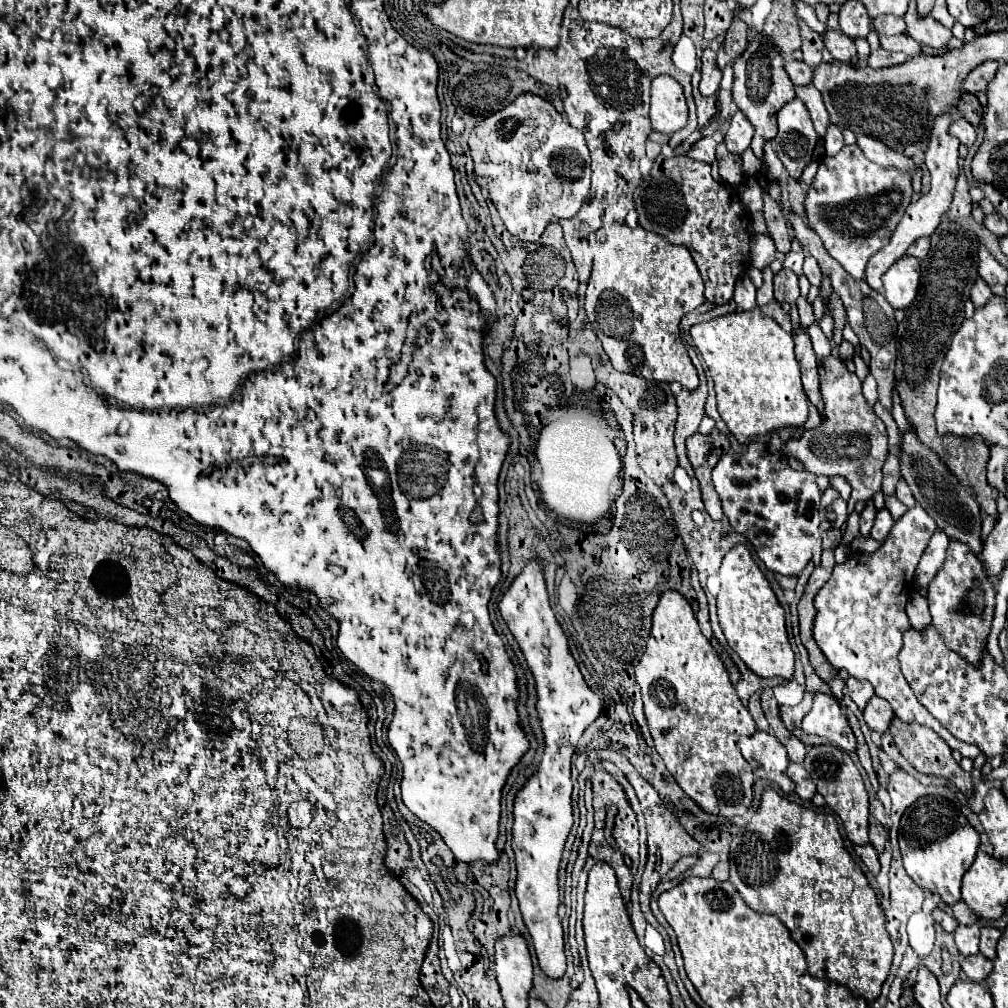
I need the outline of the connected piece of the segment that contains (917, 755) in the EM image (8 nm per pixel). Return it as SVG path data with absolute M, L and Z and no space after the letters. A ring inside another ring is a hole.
M893 718L891 726L889 726L889 734L893 736L893 742L899 748L901 756L905 756L909 760L909 764L917 772L927 774L927 776L941 776L941 778L951 780L963 792L965 798L969 798L973 794L973 780L971 780L971 776L961 770L961 766L953 760L951 748L947 746L947 742L943 742L943 738L939 738L931 728L919 726L919 724L905 724L905 722L899 722L897 718Z

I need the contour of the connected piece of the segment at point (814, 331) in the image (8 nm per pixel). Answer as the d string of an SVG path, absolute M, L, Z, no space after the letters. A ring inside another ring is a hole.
M811 324L811 326L807 328L807 334L811 336L813 350L815 350L815 354L817 354L819 360L831 356L831 340L827 340L827 336L823 334L823 330L819 330L819 326Z

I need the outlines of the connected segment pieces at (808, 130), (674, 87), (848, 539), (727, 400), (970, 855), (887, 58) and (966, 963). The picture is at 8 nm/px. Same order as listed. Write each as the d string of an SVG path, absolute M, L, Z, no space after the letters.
M799 98L787 102L777 114L779 132L773 138L775 152L783 162L789 176L799 178L803 168L813 158L813 148L817 144L817 132L811 126L811 116Z
M659 76L651 86L651 126L669 136L687 126L685 94L671 76Z
M853 512L853 514L849 516L849 520L847 520L847 528L845 528L845 536L843 536L841 544L843 544L843 546L851 546L851 542L853 542L857 536L861 536L861 534L859 534L859 514Z
M759 308L755 310L737 310L727 316L713 318L709 322L693 324L691 340L695 348L701 352L711 378L715 382L717 392L717 410L731 430L731 434L739 440L739 444L745 444L753 436L763 436L771 430L783 428L783 426L801 426L807 420L807 398L803 394L801 376L799 376L799 364L793 354L793 336L785 332L773 318L763 316Z
M923 796L923 798L919 798L919 802L915 802L915 806L909 806L901 818L899 848L901 848L901 856L903 856L903 866L905 866L907 874L915 880L915 884L925 890L931 890L933 894L939 894L945 904L953 906L961 900L961 878L975 860L975 854L979 848L979 832L967 822L967 818L959 812L959 808L953 802L949 802L947 798Z
M877 48L871 52L867 64L871 68L887 68L887 66L897 66L903 64L907 60L907 56L903 52L889 52L885 48Z
M977 954L977 956L967 956L961 964L961 970L967 974L969 980L983 982L987 978L987 974L993 970L993 964L983 954Z

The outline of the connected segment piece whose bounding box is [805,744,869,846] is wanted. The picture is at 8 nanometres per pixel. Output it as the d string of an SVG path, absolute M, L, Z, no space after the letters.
M821 744L821 746L813 746L807 756L805 756L805 768L811 776L811 780L817 786L817 792L825 798L827 806L831 810L835 810L839 814L839 818L843 820L847 838L853 844L861 844L865 846L867 840L867 816L869 816L869 796L863 784L863 778L857 770L857 766L853 764L851 756L845 750L839 750L837 746L831 744Z

